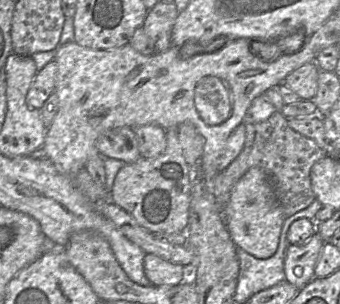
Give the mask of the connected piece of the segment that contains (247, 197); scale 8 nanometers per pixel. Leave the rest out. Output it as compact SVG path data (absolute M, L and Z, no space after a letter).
M252 167L237 181L223 207L223 215L226 228L237 248L258 259L267 259L276 252L285 215L273 183L264 170Z

